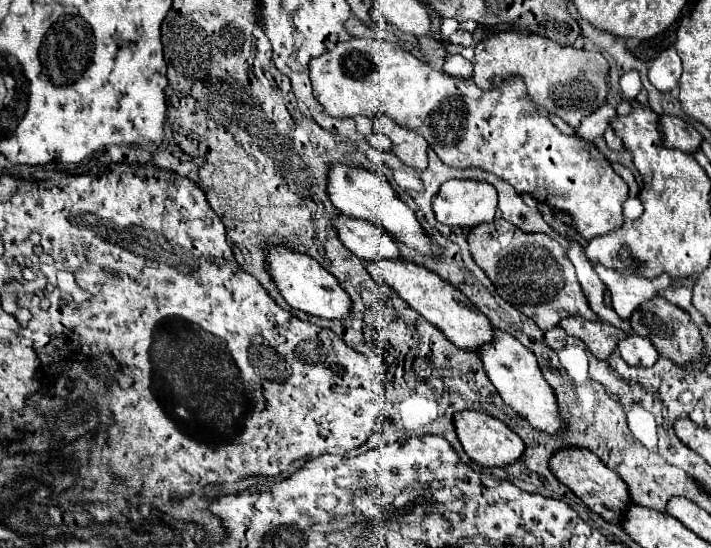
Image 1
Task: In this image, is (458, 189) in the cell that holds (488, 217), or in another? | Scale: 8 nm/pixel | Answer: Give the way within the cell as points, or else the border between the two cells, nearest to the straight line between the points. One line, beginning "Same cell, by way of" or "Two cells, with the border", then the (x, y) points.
Same cell, by way of (467, 213)

